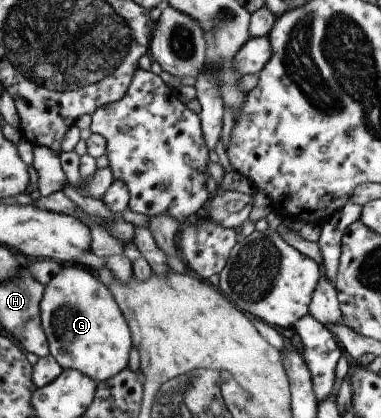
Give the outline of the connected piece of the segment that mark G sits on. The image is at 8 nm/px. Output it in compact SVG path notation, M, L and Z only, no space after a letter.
M64 267L44 286L40 318L50 355L64 370L79 370L99 383L128 367L132 337L127 320L109 288L89 268Z

